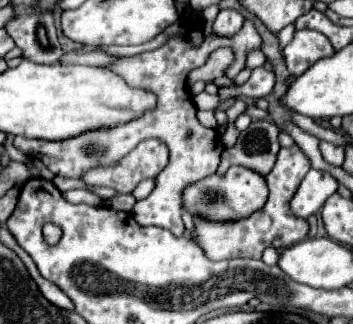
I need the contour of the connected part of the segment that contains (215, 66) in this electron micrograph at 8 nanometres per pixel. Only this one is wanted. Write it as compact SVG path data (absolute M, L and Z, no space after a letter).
M228 48L216 50L216 52L210 56L208 64L204 64L204 66L200 66L200 68L196 68L196 70L192 70L192 72L188 74L188 86L194 84L196 80L212 82L214 78L224 76L224 70L230 66L232 58L234 58L234 56L232 56L232 50L228 50Z

